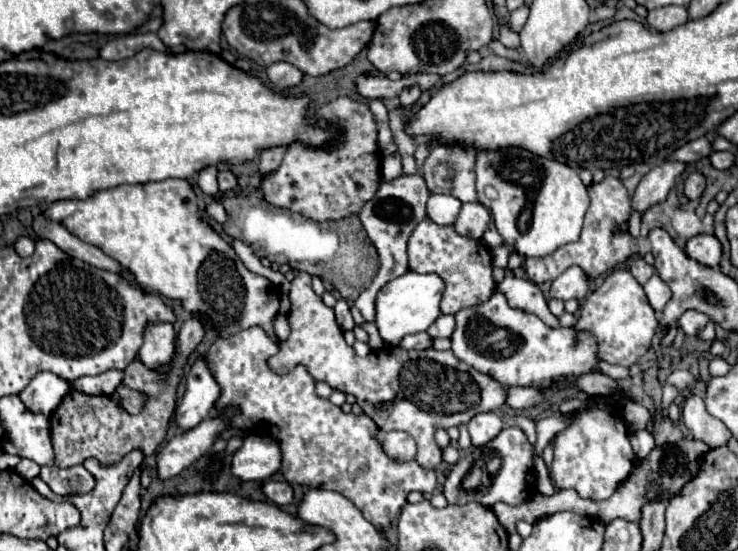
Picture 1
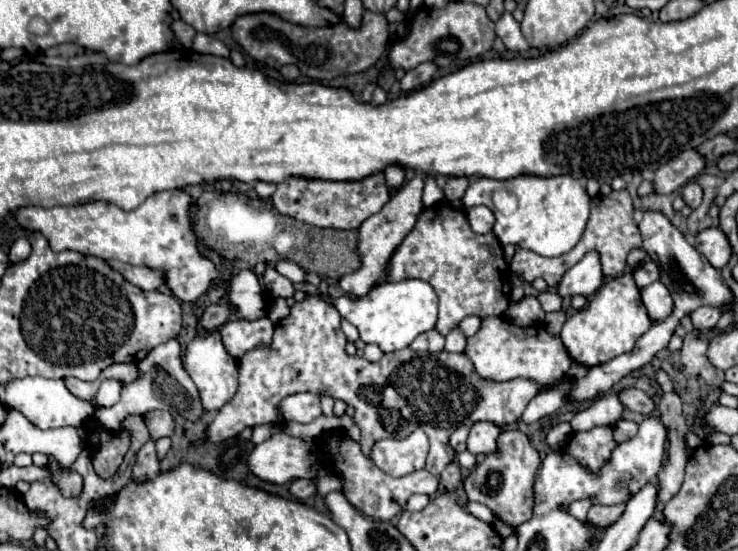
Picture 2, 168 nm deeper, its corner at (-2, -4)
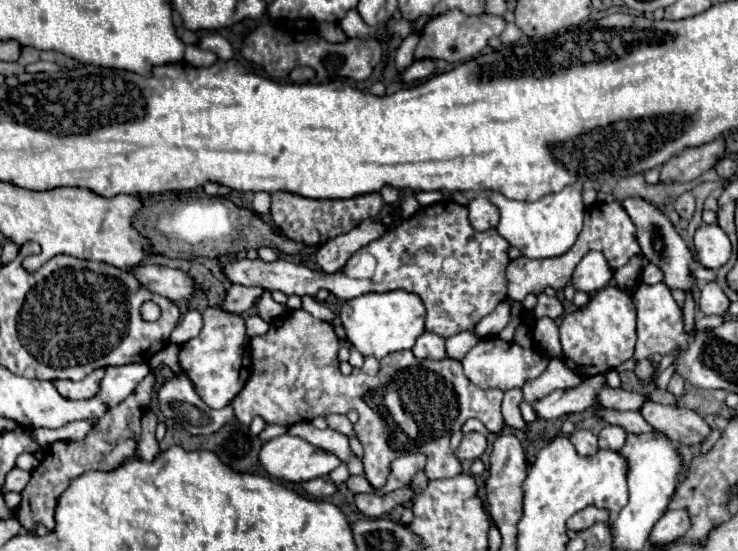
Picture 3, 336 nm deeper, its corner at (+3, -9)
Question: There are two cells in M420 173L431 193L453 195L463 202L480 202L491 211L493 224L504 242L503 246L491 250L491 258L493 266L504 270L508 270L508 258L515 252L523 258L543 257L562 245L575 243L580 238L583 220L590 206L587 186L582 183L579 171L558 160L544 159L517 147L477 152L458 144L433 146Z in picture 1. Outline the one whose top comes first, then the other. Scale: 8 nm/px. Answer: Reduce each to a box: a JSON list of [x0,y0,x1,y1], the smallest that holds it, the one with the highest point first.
[[420,145,477,202],[474,147,590,270]]

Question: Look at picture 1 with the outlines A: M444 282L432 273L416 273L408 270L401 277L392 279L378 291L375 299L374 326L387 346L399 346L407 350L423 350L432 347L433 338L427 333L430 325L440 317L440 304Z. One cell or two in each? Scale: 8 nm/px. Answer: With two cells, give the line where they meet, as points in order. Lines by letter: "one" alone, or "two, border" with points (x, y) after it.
A: two, border (426, 332), (410, 333), (399, 345)

